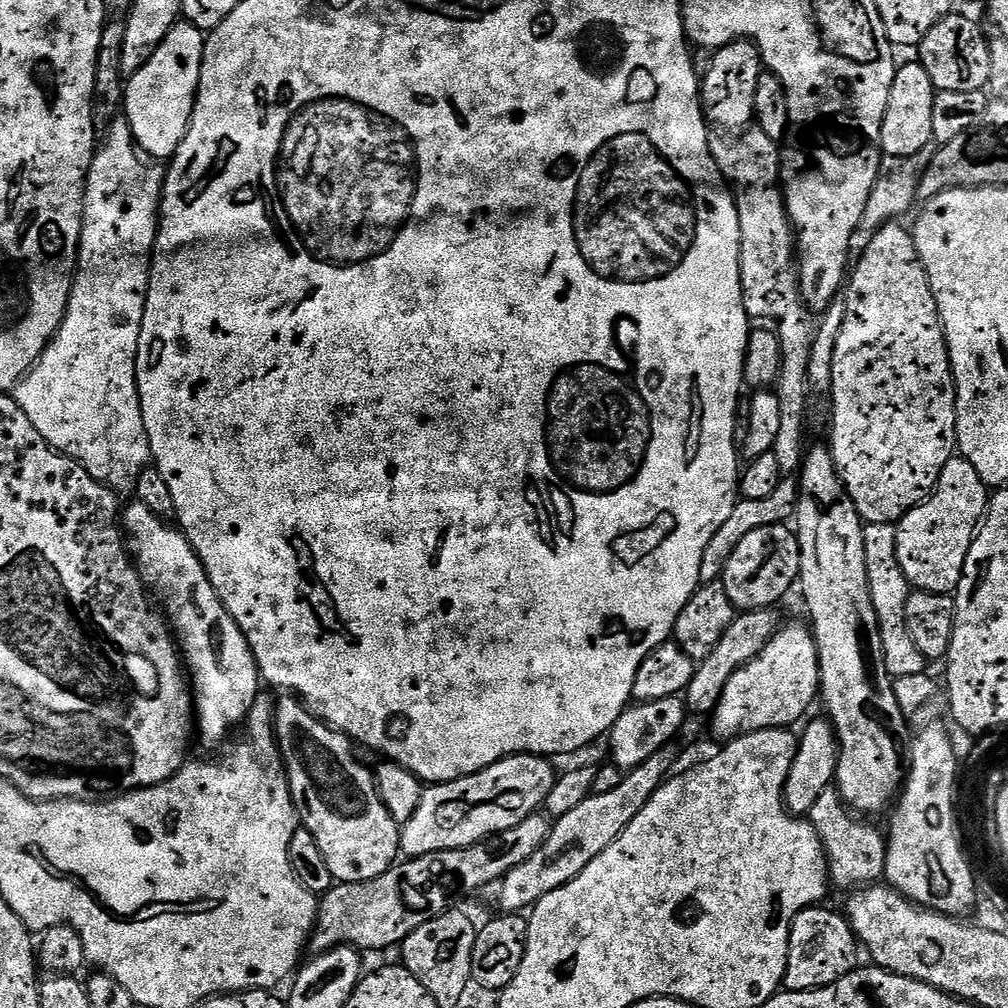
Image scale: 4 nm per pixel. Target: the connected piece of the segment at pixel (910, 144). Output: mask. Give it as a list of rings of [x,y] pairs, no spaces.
[[[919,62],[901,63],[890,90],[890,102],[880,131],[880,147],[884,156],[913,156],[922,146],[933,143],[932,131],[934,98],[937,90],[930,82],[930,74]]]

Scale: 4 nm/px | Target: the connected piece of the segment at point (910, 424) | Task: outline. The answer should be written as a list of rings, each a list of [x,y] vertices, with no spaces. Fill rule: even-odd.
[[[888,222],[885,228],[880,228],[872,236],[872,241],[864,248],[860,261],[851,269],[846,280],[846,291],[843,293],[844,317],[842,330],[838,330],[838,338],[834,346],[834,382],[832,383],[832,444],[830,451],[832,461],[840,480],[844,483],[844,490],[854,502],[861,521],[870,524],[896,524],[911,508],[918,507],[922,501],[931,496],[936,489],[938,478],[946,466],[954,458],[956,446],[956,382],[952,378],[952,363],[948,357],[948,343],[944,337],[944,324],[938,314],[936,299],[920,261],[916,249],[913,233],[908,232],[900,222]]]

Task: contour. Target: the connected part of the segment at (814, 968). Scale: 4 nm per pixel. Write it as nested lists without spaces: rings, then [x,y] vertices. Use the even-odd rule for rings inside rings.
[[[825,906],[803,908],[792,920],[790,930],[790,946],[783,987],[789,992],[825,988],[838,978],[855,972],[858,967],[856,948],[858,941],[852,925],[843,915],[831,912]]]

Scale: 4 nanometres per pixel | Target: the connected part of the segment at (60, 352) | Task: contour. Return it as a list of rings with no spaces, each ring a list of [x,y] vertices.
[[[117,118],[108,125],[99,141],[96,157],[88,166],[88,177],[84,183],[84,218],[80,226],[80,254],[76,265],[76,279],[72,282],[72,293],[64,321],[61,322],[60,329],[56,331],[44,353],[40,355],[40,360],[26,373],[23,380],[17,383],[14,389],[14,399],[18,402],[18,406],[22,406],[26,418],[30,418],[30,422],[34,422],[34,430],[38,430],[38,434],[42,434],[42,438],[46,438],[46,442],[51,448],[61,452],[64,456],[70,456],[77,460],[95,480],[120,494],[123,492],[131,493],[135,489],[144,469],[149,467],[152,460],[150,442],[146,434],[146,426],[138,398],[136,359],[138,358],[138,338],[140,337],[140,327],[142,326],[146,294],[148,293],[148,272],[152,268],[152,247],[156,245],[156,231],[160,229],[160,197],[165,175],[165,169],[159,163],[153,162],[145,156],[140,147],[136,145],[136,139],[130,130],[127,119]]]

